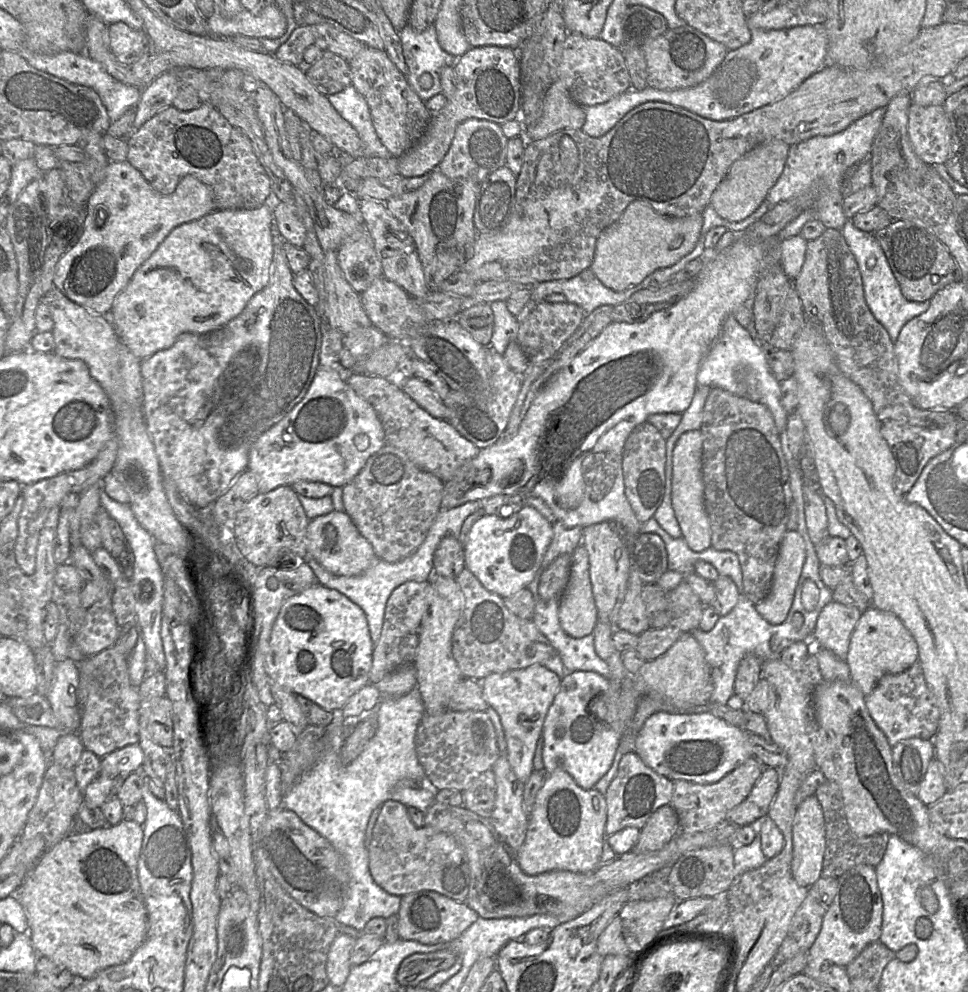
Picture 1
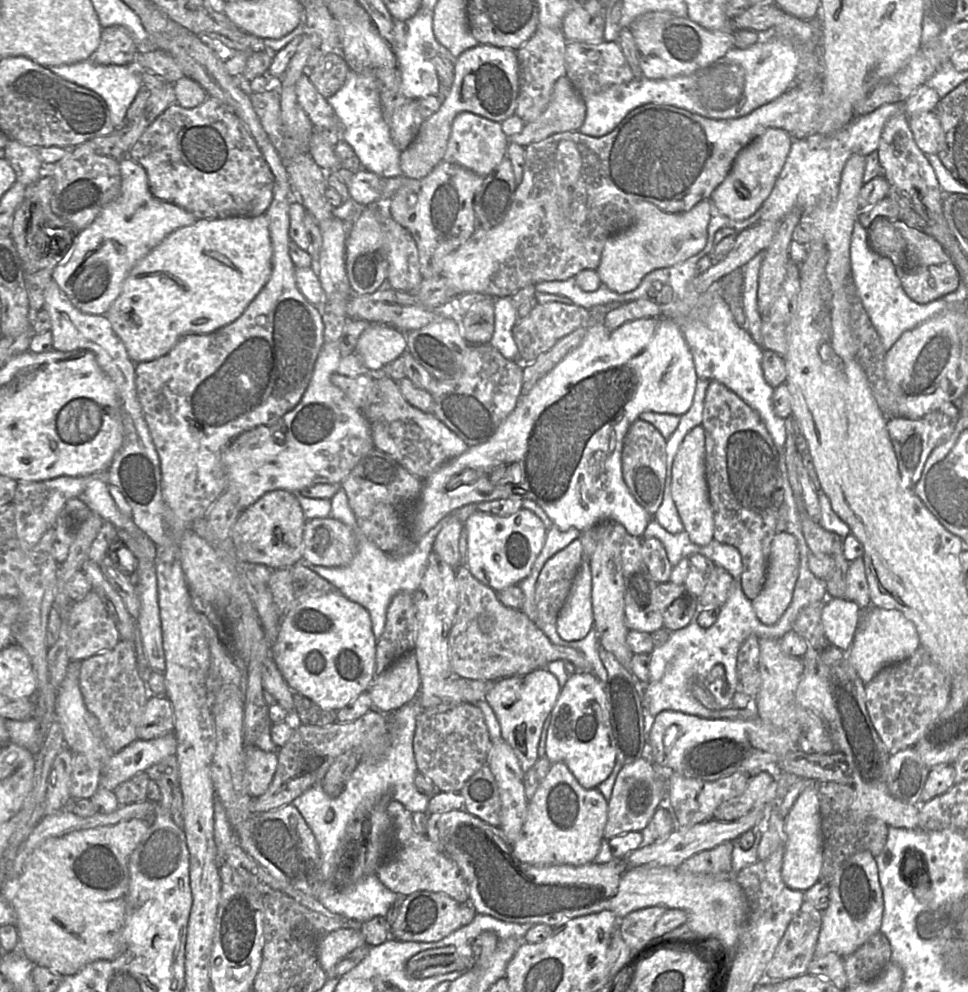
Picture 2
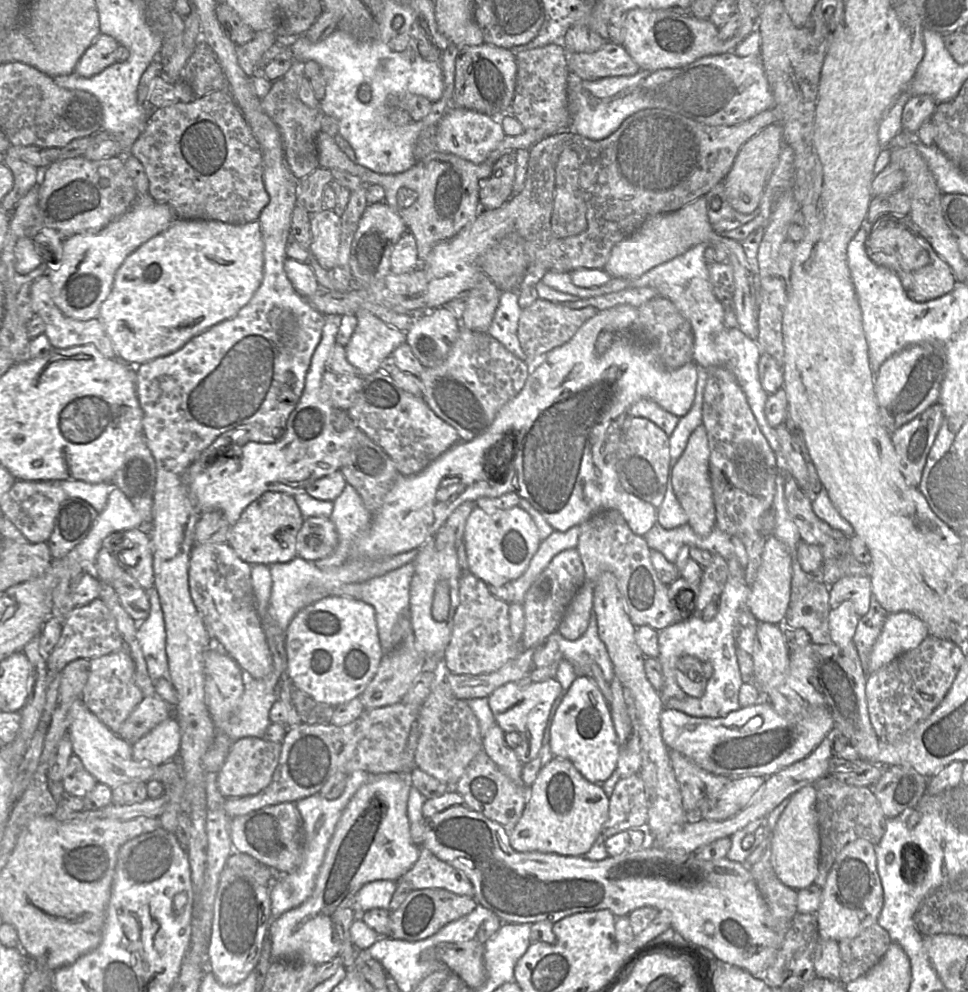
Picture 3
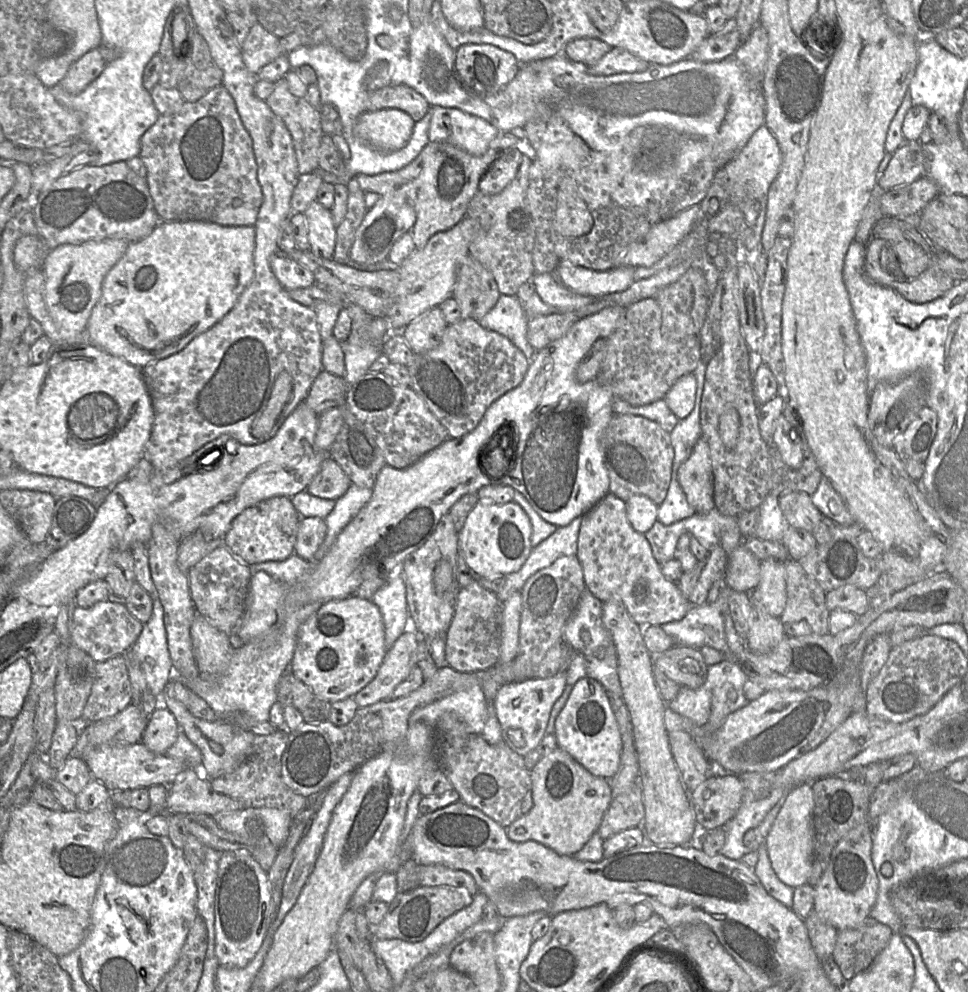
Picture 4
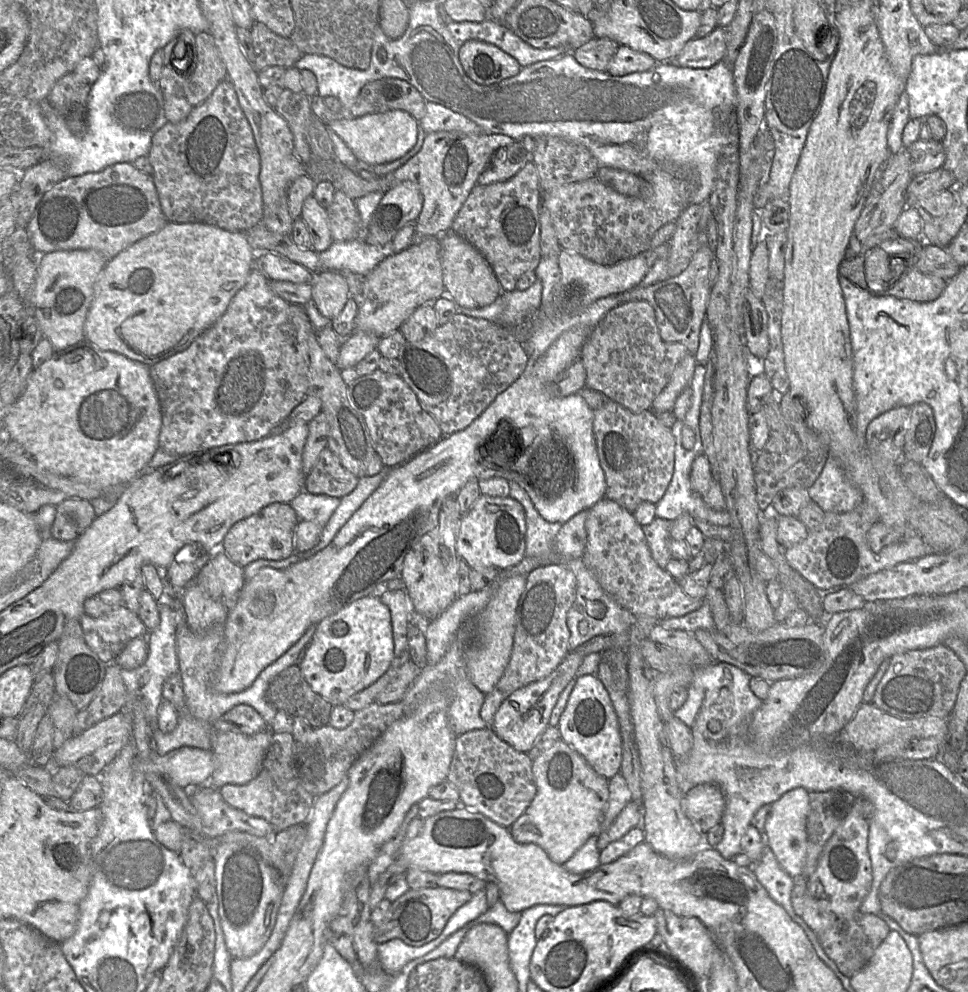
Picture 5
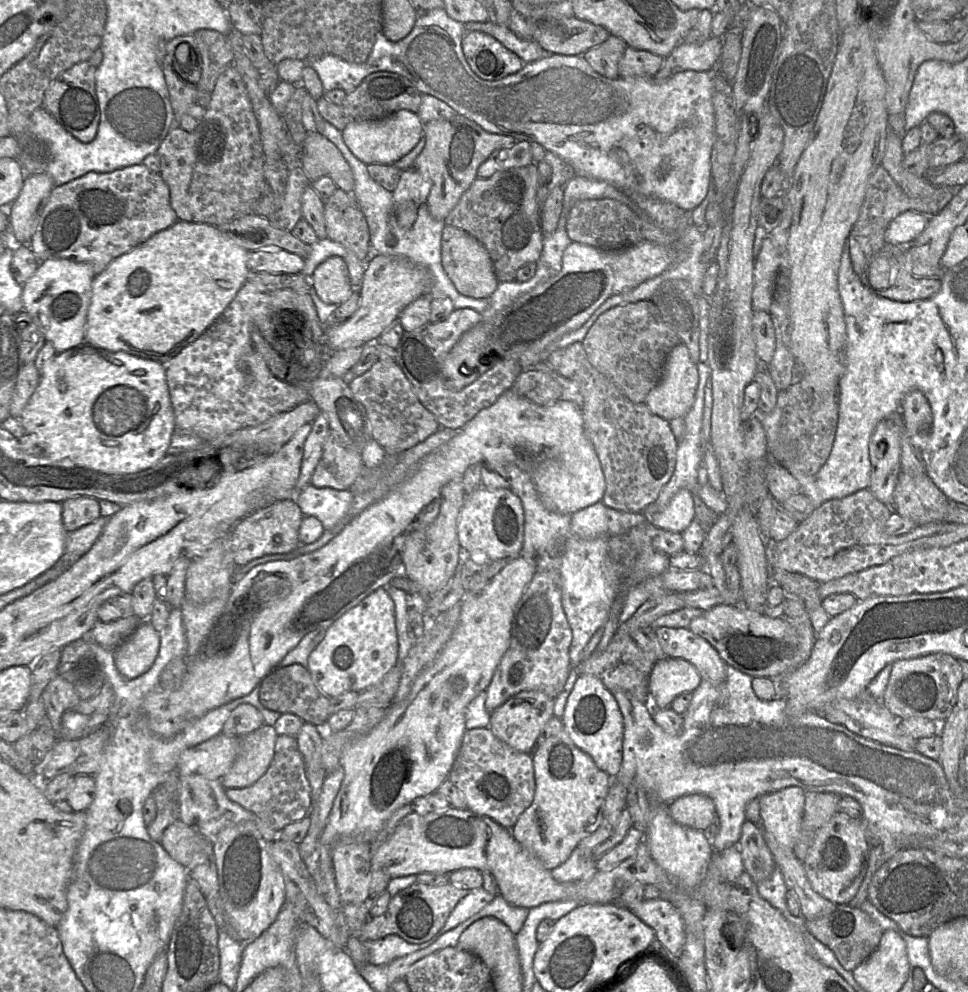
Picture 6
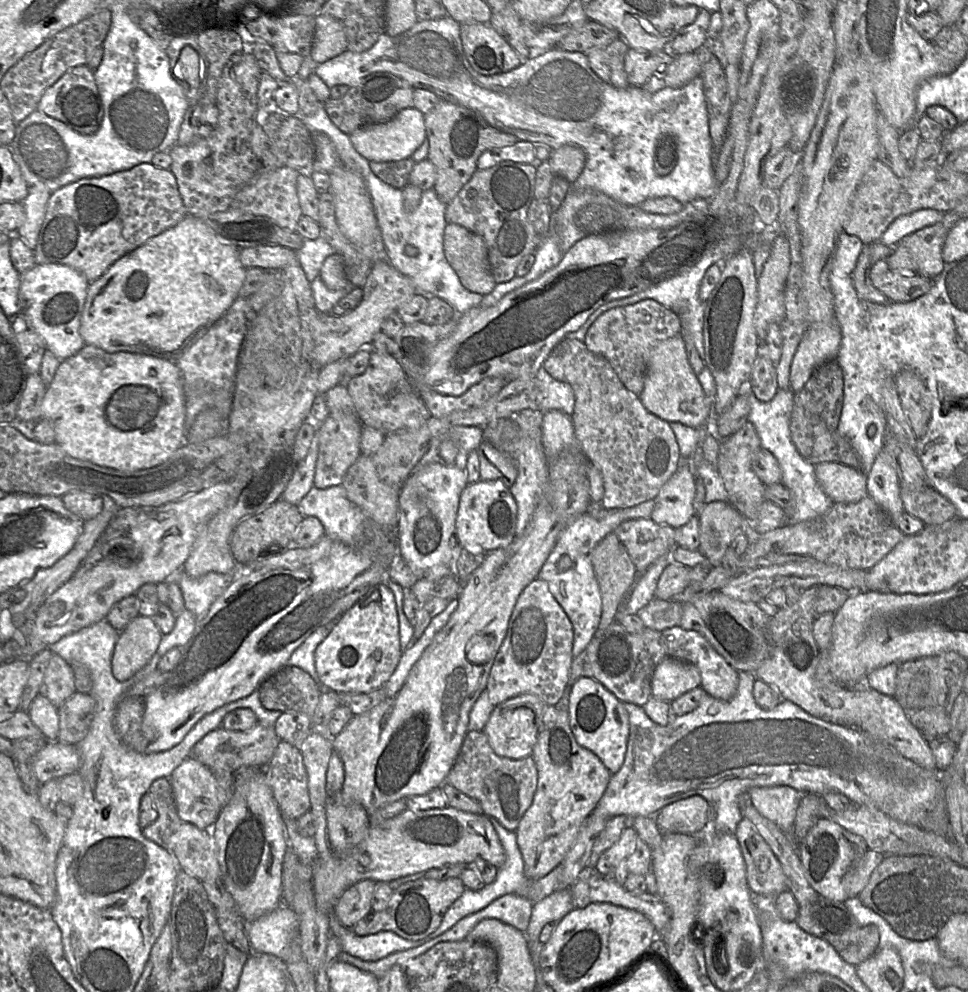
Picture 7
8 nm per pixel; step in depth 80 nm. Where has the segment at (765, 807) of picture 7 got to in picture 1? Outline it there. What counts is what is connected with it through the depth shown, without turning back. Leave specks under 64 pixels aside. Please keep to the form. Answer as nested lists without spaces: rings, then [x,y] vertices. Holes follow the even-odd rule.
[[[814,794],[797,806],[793,822],[791,868],[800,886],[809,888],[821,878],[825,845],[823,812]]]

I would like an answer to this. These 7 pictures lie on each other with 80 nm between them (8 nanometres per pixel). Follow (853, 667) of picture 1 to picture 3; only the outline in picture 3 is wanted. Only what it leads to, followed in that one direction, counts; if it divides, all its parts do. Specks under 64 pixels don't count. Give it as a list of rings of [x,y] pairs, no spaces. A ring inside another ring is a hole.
[[[909,612],[888,614],[866,667],[868,675],[888,664],[902,653],[919,646],[929,635],[927,625]]]

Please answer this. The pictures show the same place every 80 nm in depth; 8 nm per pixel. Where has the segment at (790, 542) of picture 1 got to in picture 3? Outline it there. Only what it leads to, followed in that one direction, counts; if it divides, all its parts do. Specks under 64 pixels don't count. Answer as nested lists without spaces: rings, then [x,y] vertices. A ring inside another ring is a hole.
[[[770,536],[762,553],[761,565],[748,594],[748,606],[758,621],[780,624],[786,615],[791,600],[792,562],[786,545],[775,536]]]

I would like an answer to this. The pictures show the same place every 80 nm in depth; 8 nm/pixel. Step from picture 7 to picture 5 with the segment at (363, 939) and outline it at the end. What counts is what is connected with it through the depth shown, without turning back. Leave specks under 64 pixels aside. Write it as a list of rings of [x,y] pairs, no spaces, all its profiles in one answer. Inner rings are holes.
[[[400,939],[377,945],[378,965],[390,976],[399,972],[411,960],[429,953],[429,946],[410,946]]]

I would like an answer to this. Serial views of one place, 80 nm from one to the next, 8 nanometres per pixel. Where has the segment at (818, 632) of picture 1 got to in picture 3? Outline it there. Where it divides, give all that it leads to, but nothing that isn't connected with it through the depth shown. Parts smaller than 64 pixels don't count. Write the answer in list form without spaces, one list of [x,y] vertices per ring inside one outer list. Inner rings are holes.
[[[850,601],[842,602],[829,612],[829,629],[833,643],[846,646],[853,641],[860,616]]]

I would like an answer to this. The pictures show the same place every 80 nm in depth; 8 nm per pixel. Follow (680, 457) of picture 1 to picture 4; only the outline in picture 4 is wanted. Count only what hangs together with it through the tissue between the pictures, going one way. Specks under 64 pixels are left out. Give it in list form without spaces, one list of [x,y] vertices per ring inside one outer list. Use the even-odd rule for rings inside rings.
[[[704,437],[698,439],[691,454],[680,466],[678,481],[696,514],[715,508],[710,449]]]

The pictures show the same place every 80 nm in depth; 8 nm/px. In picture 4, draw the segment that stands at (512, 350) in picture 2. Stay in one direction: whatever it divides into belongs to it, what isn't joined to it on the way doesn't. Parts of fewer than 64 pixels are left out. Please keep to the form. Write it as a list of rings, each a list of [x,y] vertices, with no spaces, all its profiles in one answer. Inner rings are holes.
[[[501,294],[495,306],[477,322],[483,328],[508,338],[528,360],[538,352],[527,340],[528,318],[517,296]]]

